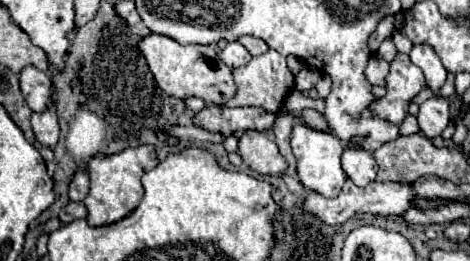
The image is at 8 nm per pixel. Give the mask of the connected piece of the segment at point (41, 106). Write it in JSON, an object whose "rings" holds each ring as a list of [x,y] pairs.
{"rings":[[[27,66],[21,72],[19,82],[21,82],[21,92],[31,110],[43,112],[49,108],[49,104],[53,102],[53,96],[55,96],[55,86],[53,86],[49,74],[37,70],[35,66]]]}

